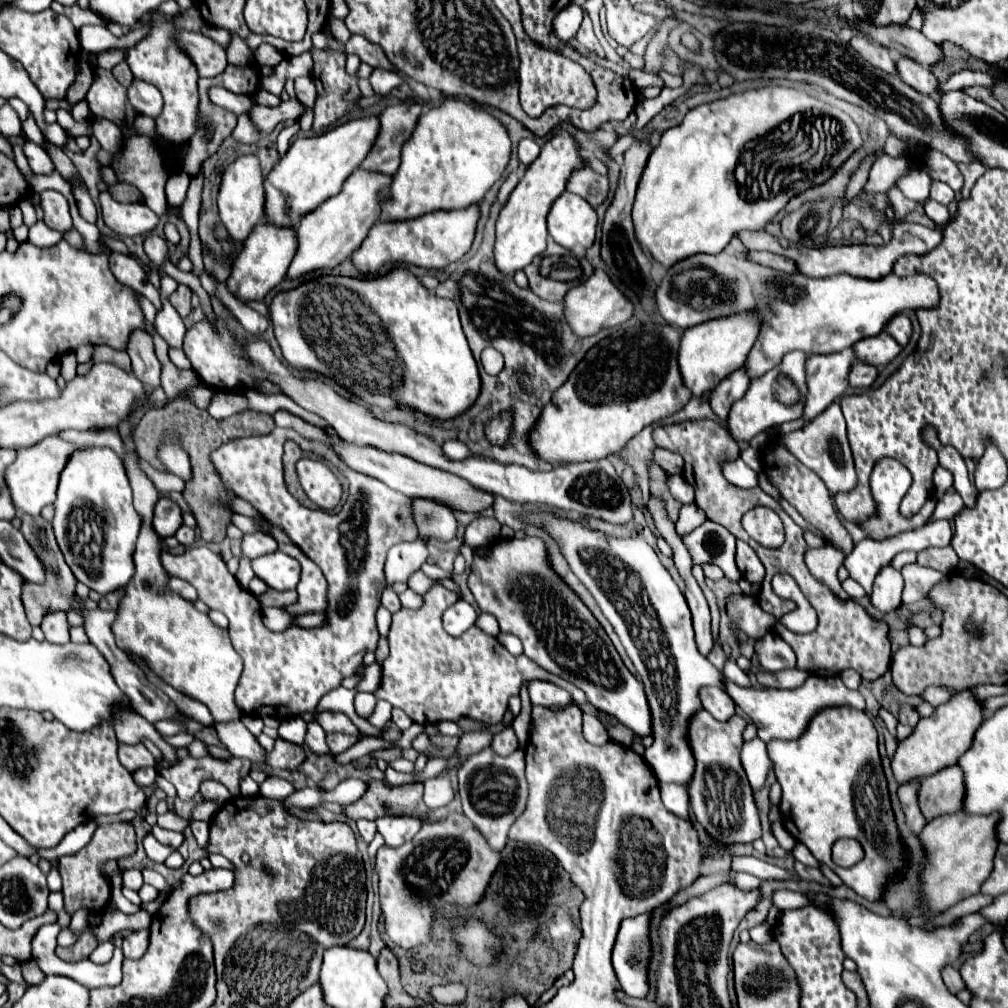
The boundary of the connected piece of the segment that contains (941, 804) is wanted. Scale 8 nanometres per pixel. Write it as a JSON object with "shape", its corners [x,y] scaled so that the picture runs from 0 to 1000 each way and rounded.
{"shape":[[[951,758],[939,760],[934,766],[916,772],[912,780],[912,800],[920,813],[955,804],[955,794],[957,772]]]}

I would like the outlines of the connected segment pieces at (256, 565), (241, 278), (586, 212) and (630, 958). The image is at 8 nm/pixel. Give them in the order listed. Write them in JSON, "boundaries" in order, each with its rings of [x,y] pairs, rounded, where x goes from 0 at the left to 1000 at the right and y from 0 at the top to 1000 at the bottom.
{"boundaries":[[[[277,546],[253,554],[249,562],[255,573],[259,573],[267,583],[273,583],[277,587],[289,585],[297,577],[297,558]]],[[[265,220],[255,222],[251,226],[251,230],[247,232],[247,236],[241,240],[241,248],[237,250],[237,254],[231,258],[229,274],[225,278],[227,290],[233,296],[237,296],[239,300],[245,300],[249,296],[261,298],[263,292],[283,276],[285,266],[287,266],[293,250],[295,250],[293,224],[277,226],[277,224],[271,224],[271,222],[265,222]]],[[[559,190],[543,214],[543,224],[547,236],[559,246],[586,246],[592,232],[592,212],[576,194]]],[[[646,905],[622,911],[616,915],[612,935],[608,940],[608,960],[618,982],[628,990],[640,990],[644,986],[644,933]]]]}

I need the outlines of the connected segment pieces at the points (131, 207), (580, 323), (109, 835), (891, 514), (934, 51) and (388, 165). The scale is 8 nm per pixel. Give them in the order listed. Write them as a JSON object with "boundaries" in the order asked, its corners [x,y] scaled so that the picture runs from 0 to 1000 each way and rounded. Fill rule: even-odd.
{"boundaries":[[[[106,188],[98,192],[98,202],[104,222],[118,234],[146,232],[158,222],[158,216],[152,216],[148,204],[142,204],[138,200],[120,202]]],[[[590,268],[582,280],[563,290],[561,310],[563,310],[563,319],[566,321],[566,325],[570,325],[570,331],[578,335],[592,331],[598,325],[606,325],[622,319],[628,313],[628,300],[606,280],[600,268]]],[[[114,815],[114,817],[102,817],[96,819],[90,835],[80,841],[72,849],[63,849],[59,853],[59,867],[63,873],[63,889],[64,889],[64,903],[72,907],[80,899],[88,901],[90,905],[100,905],[106,899],[106,893],[110,889],[106,871],[100,867],[100,857],[114,851],[122,851],[124,847],[134,845],[134,823],[128,815]]],[[[874,456],[864,469],[863,483],[865,492],[868,494],[868,498],[870,498],[870,512],[868,512],[868,514],[862,514],[860,518],[856,518],[854,524],[856,524],[858,528],[862,528],[862,530],[864,530],[866,534],[870,534],[870,536],[876,536],[876,534],[880,534],[880,532],[888,532],[890,528],[896,528],[896,526],[906,526],[906,524],[916,522],[916,520],[924,514],[924,510],[926,510],[926,506],[928,506],[928,500],[930,500],[930,496],[924,492],[924,494],[916,500],[914,508],[908,510],[906,514],[896,514],[896,512],[892,510],[893,497],[899,490],[900,484],[902,484],[902,468],[900,468],[900,466],[896,464],[896,460],[892,460],[890,456]]],[[[848,22],[850,28],[860,34],[866,42],[876,44],[878,48],[900,56],[916,65],[928,65],[936,60],[936,50],[920,40],[912,30],[906,30],[902,26],[896,28],[864,28],[864,24]]],[[[396,101],[384,105],[376,115],[378,131],[374,141],[360,159],[358,167],[376,169],[384,175],[390,175],[398,161],[398,147],[408,137],[418,111],[420,103],[414,101]]]]}

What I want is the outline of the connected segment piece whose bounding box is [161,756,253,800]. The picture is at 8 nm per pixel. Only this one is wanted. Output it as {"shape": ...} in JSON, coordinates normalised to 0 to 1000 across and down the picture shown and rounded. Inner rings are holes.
{"shape":[[[186,750],[178,754],[178,758],[172,758],[166,766],[160,766],[160,770],[176,782],[176,790],[180,794],[189,794],[197,786],[197,778],[201,774],[215,774],[221,780],[225,780],[229,788],[235,790],[237,774],[247,768],[249,760],[251,758],[245,752],[219,754],[211,750],[201,750],[195,754]]]}

